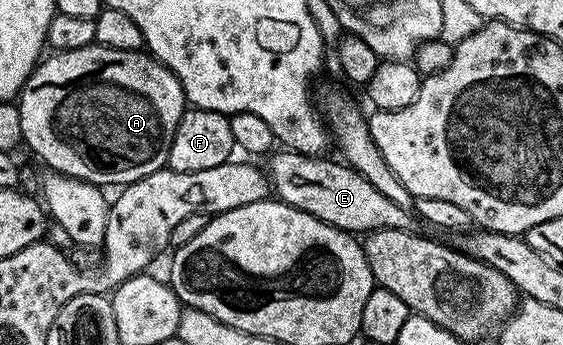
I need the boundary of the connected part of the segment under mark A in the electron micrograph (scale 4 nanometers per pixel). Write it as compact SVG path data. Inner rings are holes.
M95 43L78 51L56 51L48 56L32 70L20 90L18 108L23 144L28 144L49 170L99 187L123 187L167 166L168 150L186 102L184 88L166 66L147 51L118 51Z

